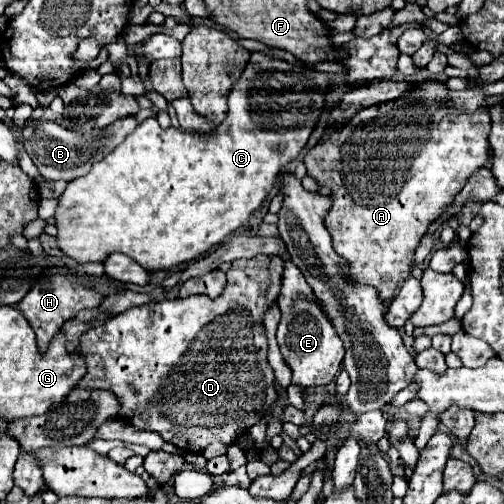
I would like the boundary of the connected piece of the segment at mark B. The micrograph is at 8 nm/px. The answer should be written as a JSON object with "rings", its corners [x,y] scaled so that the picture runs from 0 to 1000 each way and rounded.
{"rings":[[[244,232],[244,236],[228,240],[224,248],[216,248],[212,256],[188,256],[181,264],[153,268],[153,264],[141,264],[105,240],[69,240],[54,256],[46,256],[50,300],[65,315],[65,323],[73,327],[77,343],[89,355],[141,359],[161,347],[173,347],[177,331],[188,319],[204,315],[212,304],[220,304],[268,256],[268,248],[272,248],[272,240],[264,232]]]}

